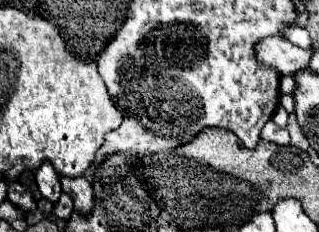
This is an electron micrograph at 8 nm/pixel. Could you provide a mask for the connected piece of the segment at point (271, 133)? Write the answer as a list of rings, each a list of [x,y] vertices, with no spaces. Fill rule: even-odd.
[[[267,121],[267,125],[261,131],[261,139],[275,143],[275,145],[289,145],[289,133],[283,127],[277,127],[273,121]]]

